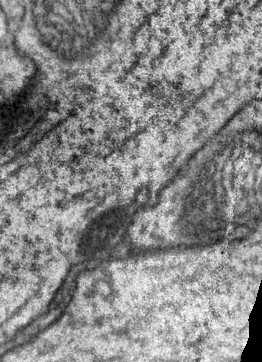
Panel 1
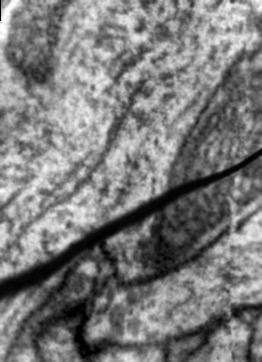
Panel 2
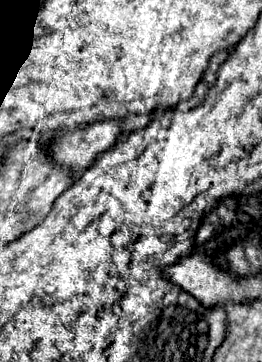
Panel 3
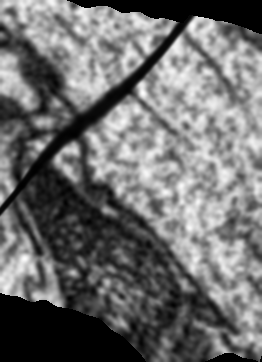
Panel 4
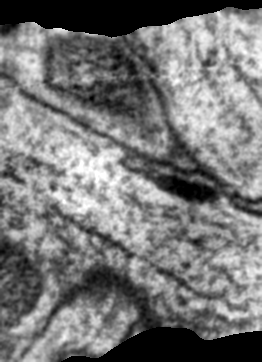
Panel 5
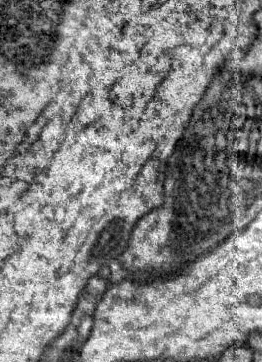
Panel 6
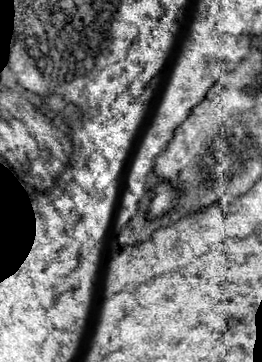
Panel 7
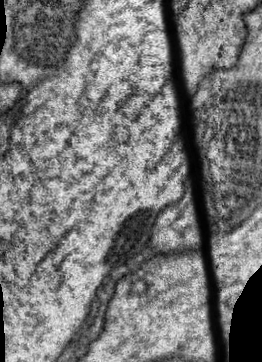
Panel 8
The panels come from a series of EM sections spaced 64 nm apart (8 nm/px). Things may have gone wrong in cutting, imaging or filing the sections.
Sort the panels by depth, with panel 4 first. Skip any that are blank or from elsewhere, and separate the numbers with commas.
4, 2, 6, 8, 1, 5, 7, 3

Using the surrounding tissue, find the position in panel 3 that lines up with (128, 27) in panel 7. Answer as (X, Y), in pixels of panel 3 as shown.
(123, 344)

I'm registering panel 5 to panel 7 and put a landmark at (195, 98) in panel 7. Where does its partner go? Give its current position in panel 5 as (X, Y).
(44, 106)

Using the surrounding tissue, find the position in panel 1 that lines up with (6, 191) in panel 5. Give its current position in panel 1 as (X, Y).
(160, 57)

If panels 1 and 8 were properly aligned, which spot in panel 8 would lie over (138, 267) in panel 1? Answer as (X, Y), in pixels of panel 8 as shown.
(172, 259)

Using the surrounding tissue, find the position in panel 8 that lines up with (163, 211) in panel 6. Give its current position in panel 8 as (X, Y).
(182, 209)

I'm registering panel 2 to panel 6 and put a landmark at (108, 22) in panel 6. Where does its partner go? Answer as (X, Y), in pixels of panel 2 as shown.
(116, 31)

